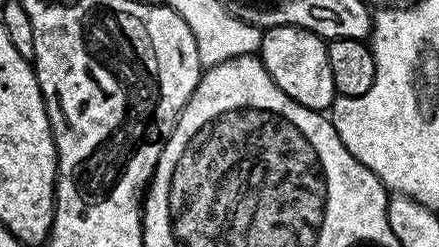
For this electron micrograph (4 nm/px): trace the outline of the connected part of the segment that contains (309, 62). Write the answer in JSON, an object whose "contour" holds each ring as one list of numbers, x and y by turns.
{"contour":[[269,27,263,32,258,58,264,62,266,73,274,77,274,85,298,105,311,111,327,112,338,98,334,76,330,73,328,44,320,36,301,27]]}

